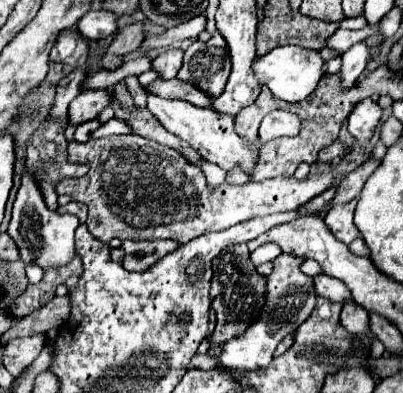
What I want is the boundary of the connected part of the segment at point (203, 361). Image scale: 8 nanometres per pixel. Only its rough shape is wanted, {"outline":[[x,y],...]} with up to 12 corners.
{"outline":[[196,354],[190,360],[190,368],[208,370],[216,366],[216,358]]}

